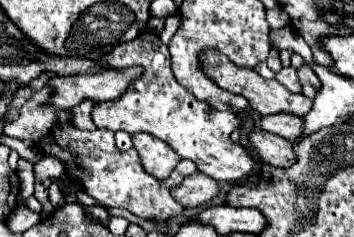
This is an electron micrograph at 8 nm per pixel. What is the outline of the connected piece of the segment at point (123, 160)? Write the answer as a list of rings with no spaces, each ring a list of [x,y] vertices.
[[[57,111],[55,127],[51,133],[41,137],[39,147],[45,155],[57,157],[67,167],[67,175],[77,181],[87,195],[91,195],[97,203],[107,207],[123,207],[141,219],[167,221],[175,215],[183,213],[183,207],[171,197],[171,189],[179,185],[187,175],[195,173],[197,167],[189,159],[181,159],[175,171],[165,181],[155,181],[151,175],[143,171],[141,159],[135,149],[119,151],[113,141],[113,133],[107,129],[97,129],[93,133],[81,131],[73,123],[71,111]]]

